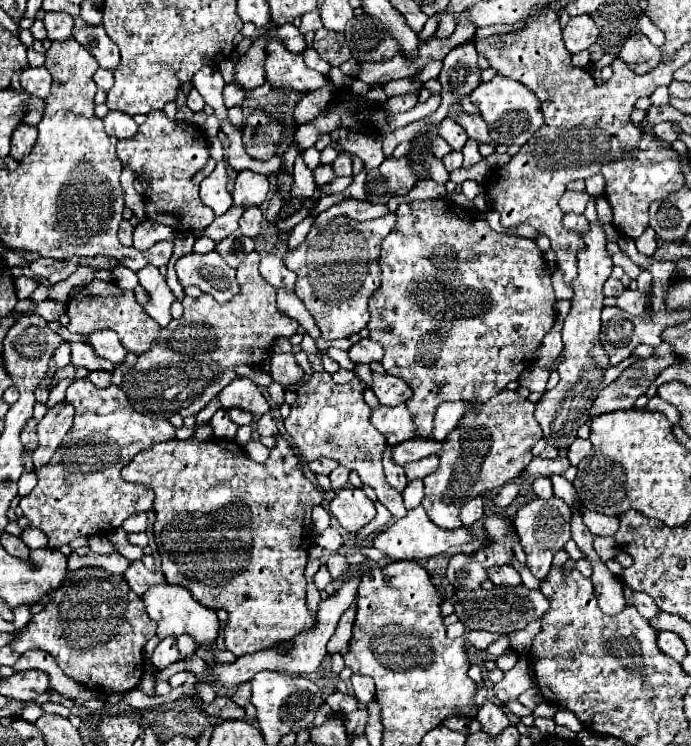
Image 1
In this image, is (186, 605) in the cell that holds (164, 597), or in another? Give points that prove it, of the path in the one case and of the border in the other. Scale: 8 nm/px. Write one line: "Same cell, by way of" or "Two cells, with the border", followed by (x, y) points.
Same cell, by way of (175, 600)

